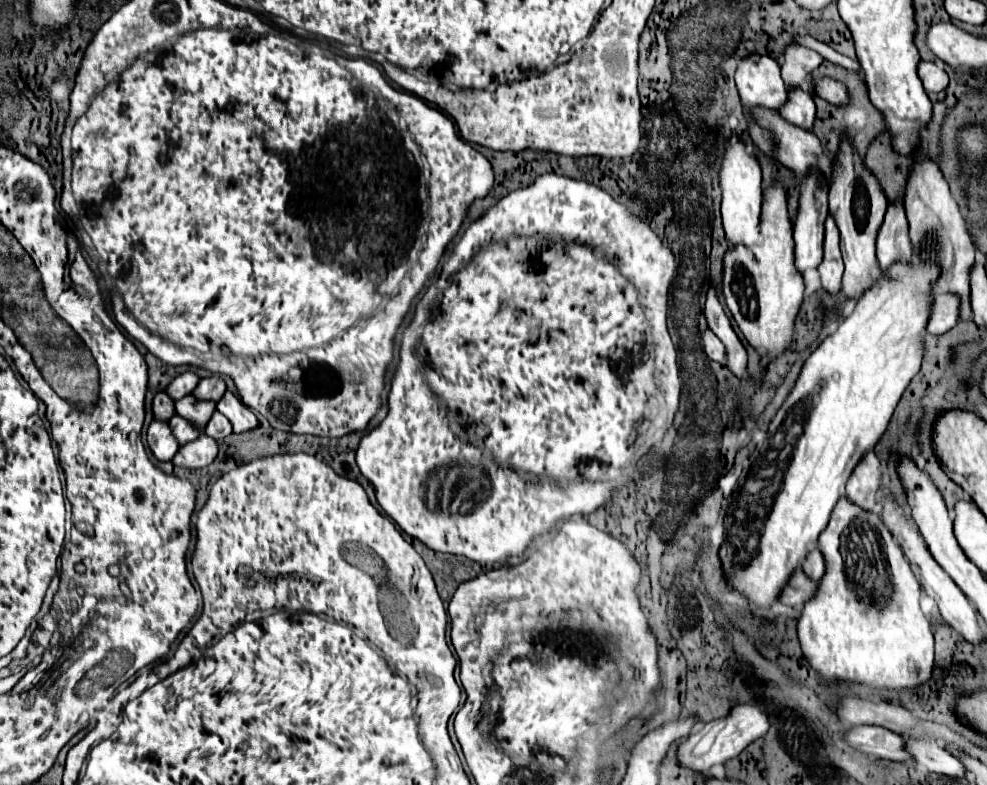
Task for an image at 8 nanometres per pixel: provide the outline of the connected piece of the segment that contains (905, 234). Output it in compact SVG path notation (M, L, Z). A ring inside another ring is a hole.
M903 196L893 200L887 208L885 220L877 234L877 260L887 270L897 260L911 260L913 248L909 238L909 222L905 216Z

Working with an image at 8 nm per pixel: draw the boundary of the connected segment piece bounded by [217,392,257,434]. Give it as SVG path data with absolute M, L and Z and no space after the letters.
M225 392L225 396L217 402L217 410L227 416L227 420L233 426L233 432L245 432L257 426L257 418L255 414L233 394L233 392Z

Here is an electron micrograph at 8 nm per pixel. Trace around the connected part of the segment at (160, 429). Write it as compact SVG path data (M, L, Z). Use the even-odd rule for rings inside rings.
M153 420L149 430L147 430L147 444L153 452L153 456L159 460L159 462L171 462L173 456L177 454L177 440L175 436L171 434L171 428L167 422L159 422L159 420Z

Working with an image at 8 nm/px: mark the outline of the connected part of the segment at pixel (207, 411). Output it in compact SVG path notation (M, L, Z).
M189 394L189 396L183 396L181 400L175 402L175 410L179 416L185 416L185 420L189 420L191 424L197 424L197 428L201 428L201 432L203 432L211 414L215 412L215 402L195 400Z

